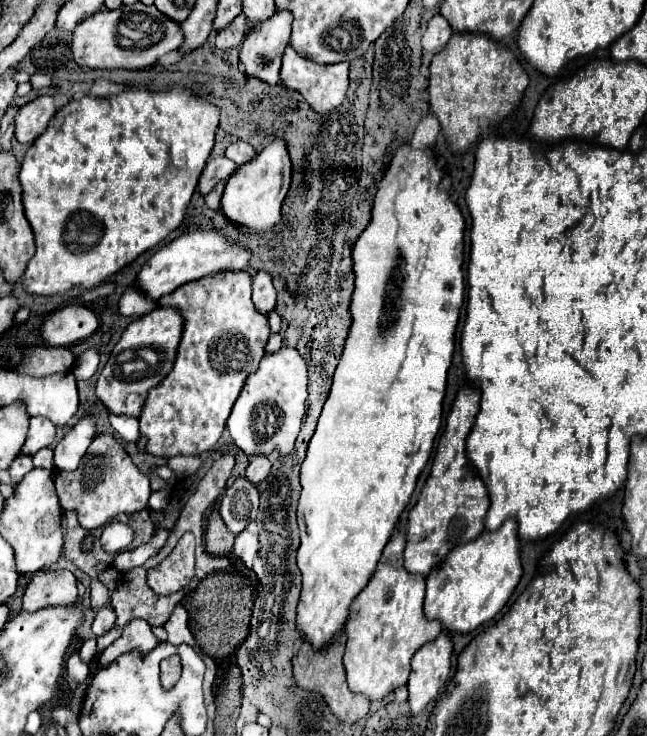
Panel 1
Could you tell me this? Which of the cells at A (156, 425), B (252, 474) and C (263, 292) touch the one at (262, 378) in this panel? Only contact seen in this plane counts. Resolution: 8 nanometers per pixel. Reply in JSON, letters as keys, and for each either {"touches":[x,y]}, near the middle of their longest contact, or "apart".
{"A":{"touches":[241,389]},"B":{"touches":[258,454]},"C":"apart"}

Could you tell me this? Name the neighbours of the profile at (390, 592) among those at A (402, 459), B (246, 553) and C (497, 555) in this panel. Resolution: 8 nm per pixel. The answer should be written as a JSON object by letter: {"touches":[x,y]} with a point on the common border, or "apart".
{"A":{"touches":[367,580]},"B":"apart","C":{"touches":[423,606]}}

